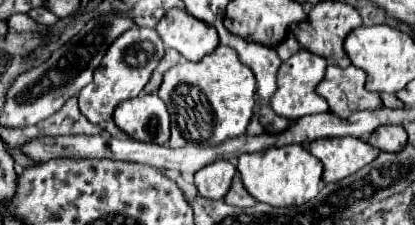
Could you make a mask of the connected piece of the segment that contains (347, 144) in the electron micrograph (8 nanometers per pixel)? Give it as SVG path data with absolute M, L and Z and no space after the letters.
M334 137L334 139L316 139L310 143L310 153L324 163L324 183L336 183L364 165L372 163L380 149L364 143L356 137Z

